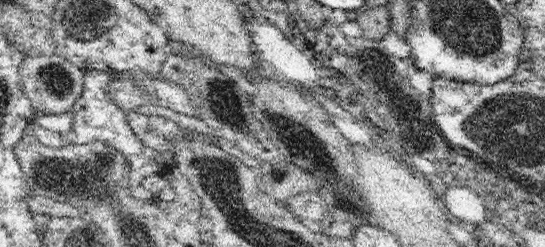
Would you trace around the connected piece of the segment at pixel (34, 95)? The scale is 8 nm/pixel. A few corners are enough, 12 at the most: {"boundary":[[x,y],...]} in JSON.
{"boundary":[[56,54],[26,56],[18,71],[34,110],[69,113],[86,71]]}

